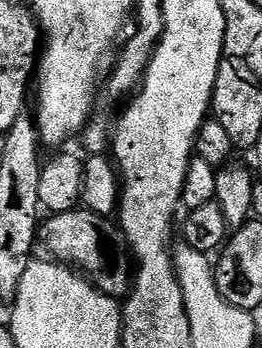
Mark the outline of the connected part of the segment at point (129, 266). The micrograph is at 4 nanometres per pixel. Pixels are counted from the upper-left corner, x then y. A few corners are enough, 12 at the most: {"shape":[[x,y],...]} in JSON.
{"shape":[[85,209],[41,220],[38,243],[112,299],[135,264],[113,218]]}

